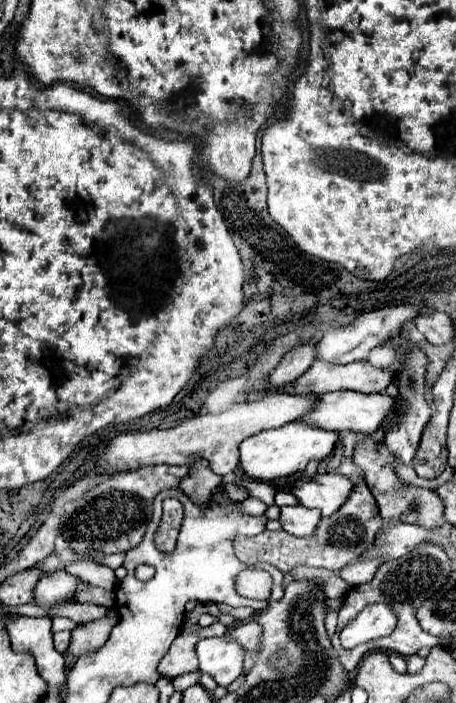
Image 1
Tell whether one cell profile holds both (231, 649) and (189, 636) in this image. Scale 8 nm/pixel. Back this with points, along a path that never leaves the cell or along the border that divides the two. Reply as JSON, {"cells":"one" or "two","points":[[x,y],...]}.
{"cells":"two","points":[[199,671],[199,659],[196,651],[197,644],[202,639],[210,637],[221,637],[228,633]]}

